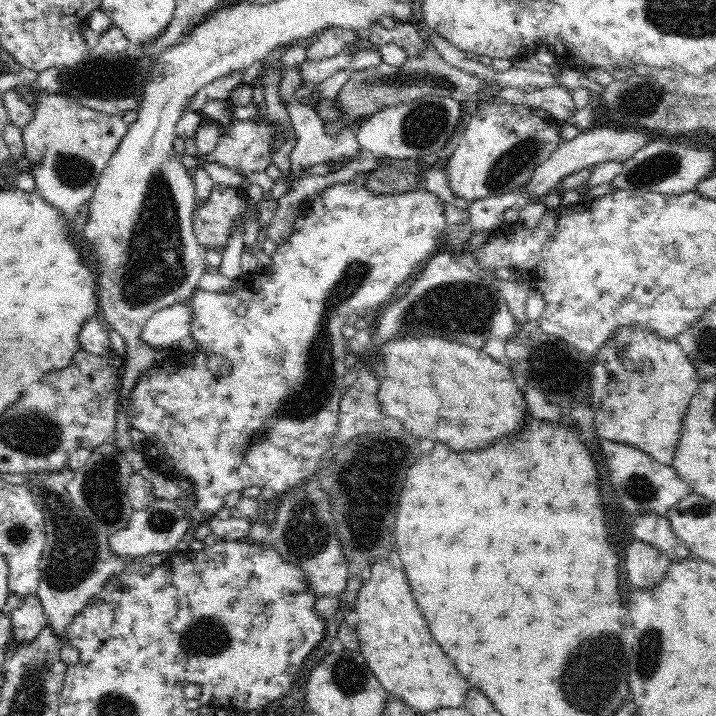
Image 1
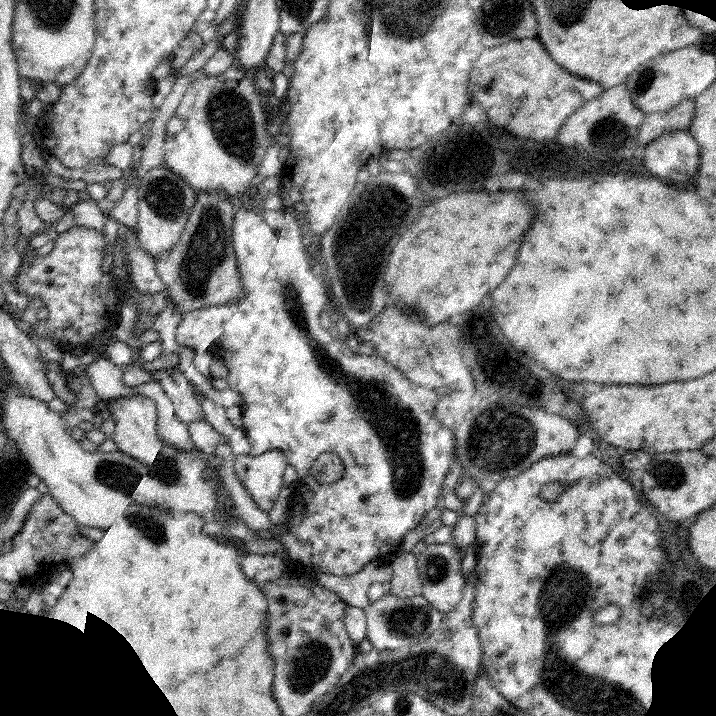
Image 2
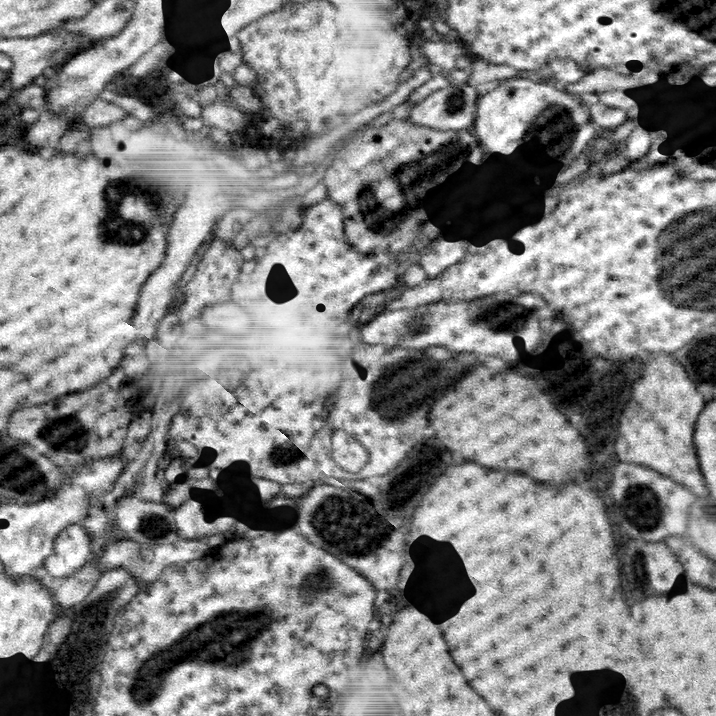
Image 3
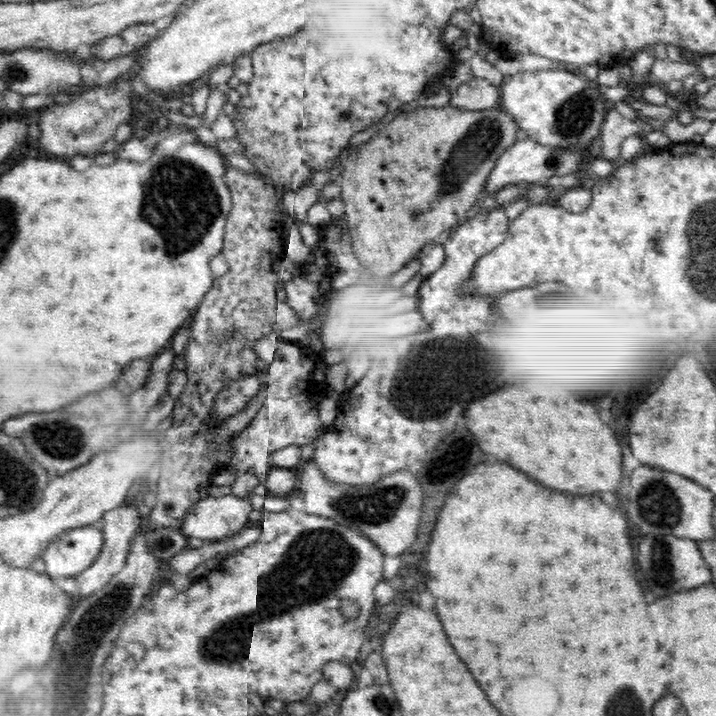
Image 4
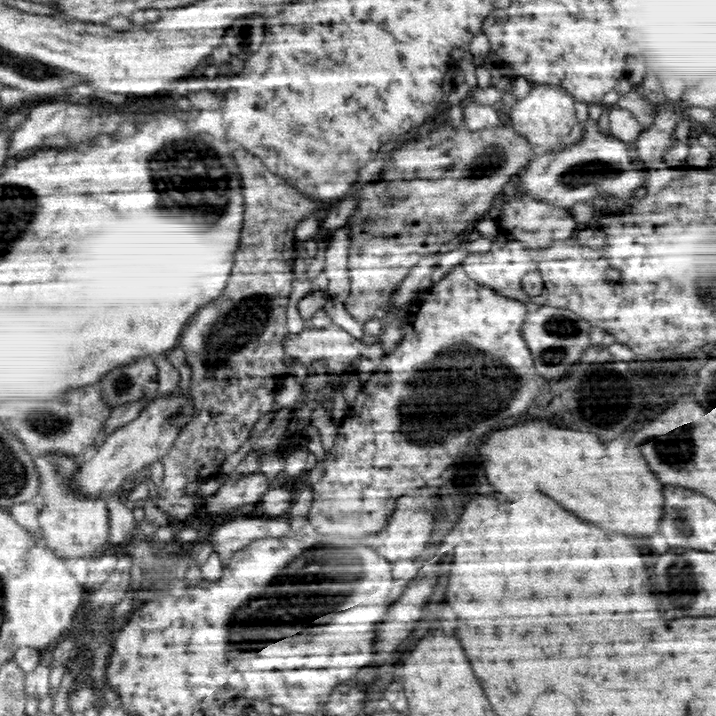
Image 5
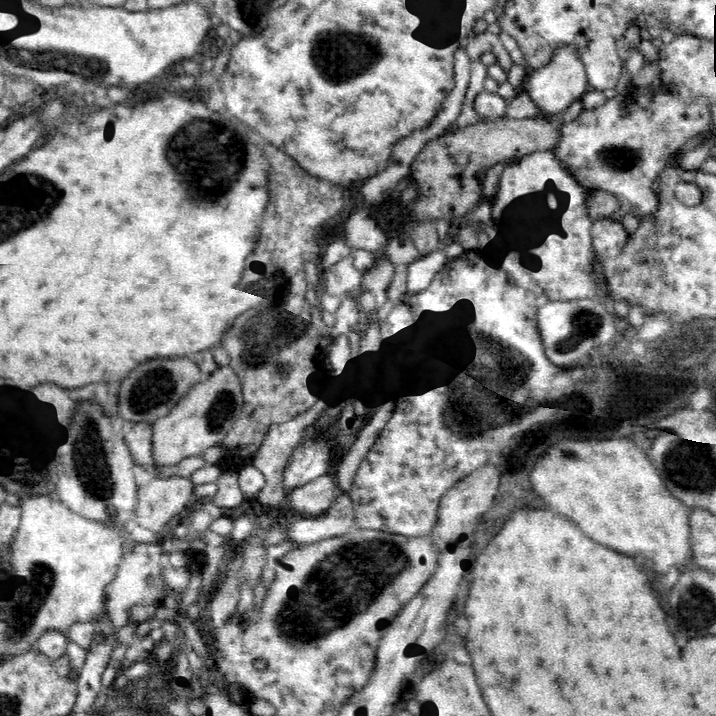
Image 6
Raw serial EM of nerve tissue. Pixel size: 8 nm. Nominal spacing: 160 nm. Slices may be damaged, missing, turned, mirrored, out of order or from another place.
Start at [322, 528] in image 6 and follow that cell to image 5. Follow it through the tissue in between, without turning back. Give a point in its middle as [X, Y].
[226, 539]

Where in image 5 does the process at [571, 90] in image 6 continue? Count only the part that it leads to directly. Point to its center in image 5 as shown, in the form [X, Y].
[546, 117]

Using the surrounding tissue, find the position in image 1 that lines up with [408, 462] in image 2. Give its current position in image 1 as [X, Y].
[267, 444]

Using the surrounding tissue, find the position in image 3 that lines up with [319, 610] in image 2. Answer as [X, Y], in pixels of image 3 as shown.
[106, 426]

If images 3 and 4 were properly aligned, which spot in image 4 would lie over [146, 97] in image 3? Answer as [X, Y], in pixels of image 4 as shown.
[155, 119]

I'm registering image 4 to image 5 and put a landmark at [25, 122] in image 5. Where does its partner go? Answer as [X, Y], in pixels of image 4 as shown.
[35, 131]

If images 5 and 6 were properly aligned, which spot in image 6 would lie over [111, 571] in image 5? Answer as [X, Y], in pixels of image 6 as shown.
[138, 568]

